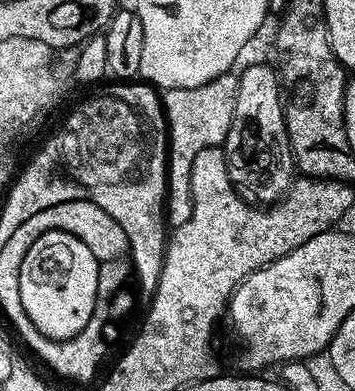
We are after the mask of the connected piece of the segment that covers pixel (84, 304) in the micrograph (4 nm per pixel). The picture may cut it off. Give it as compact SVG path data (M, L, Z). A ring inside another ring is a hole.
M43 230L40 236L35 237L34 245L28 248L24 263L18 269L16 277L20 280L21 303L24 311L32 321L38 322L42 330L47 330L48 336L62 341L65 338L76 336L89 322L99 305L100 291L97 288L97 274L100 263L96 256L89 251L76 236L64 231Z

